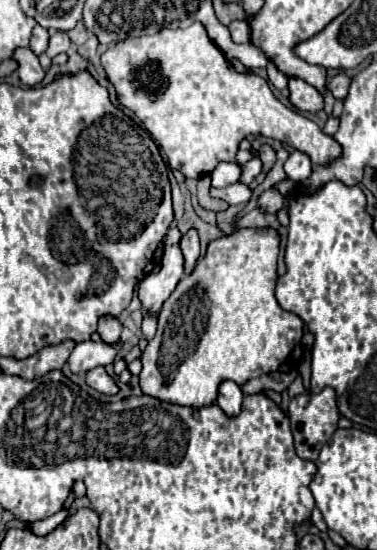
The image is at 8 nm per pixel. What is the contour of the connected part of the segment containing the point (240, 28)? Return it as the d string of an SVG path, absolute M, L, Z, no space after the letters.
M235 20L229 24L231 38L237 44L245 44L250 40L250 29L247 21Z

